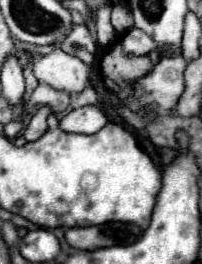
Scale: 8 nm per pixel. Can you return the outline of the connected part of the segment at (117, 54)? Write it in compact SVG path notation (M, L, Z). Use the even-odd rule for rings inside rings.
M114 43L108 49L106 57L100 61L102 75L110 77L112 81L116 81L120 87L126 87L128 91L134 79L138 79L138 75L146 75L150 67L154 67L154 63L148 55L146 57L126 57L120 43Z

